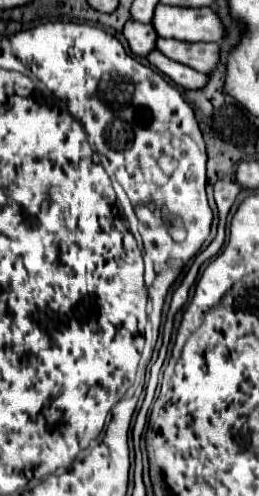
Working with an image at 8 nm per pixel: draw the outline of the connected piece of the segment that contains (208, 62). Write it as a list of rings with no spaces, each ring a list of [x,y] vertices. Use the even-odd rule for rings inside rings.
[[[160,38],[158,50],[176,62],[188,64],[190,68],[210,74],[216,70],[220,62],[220,42],[182,42],[182,40],[166,40]]]

